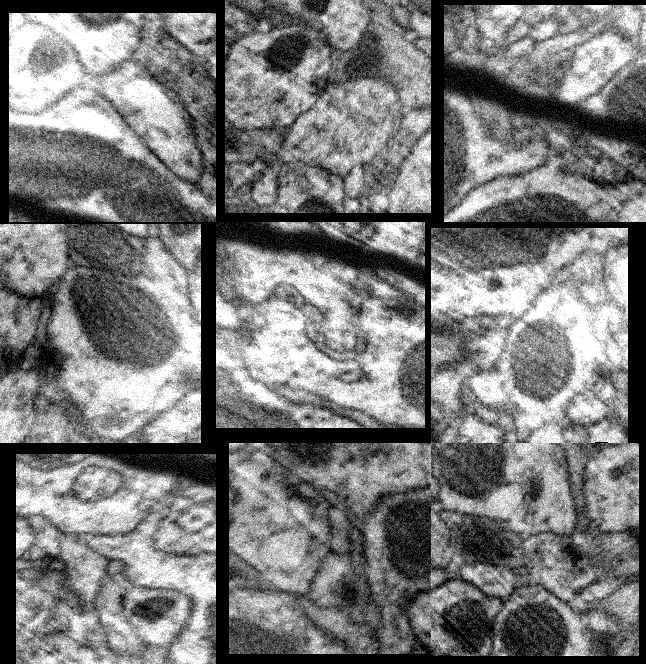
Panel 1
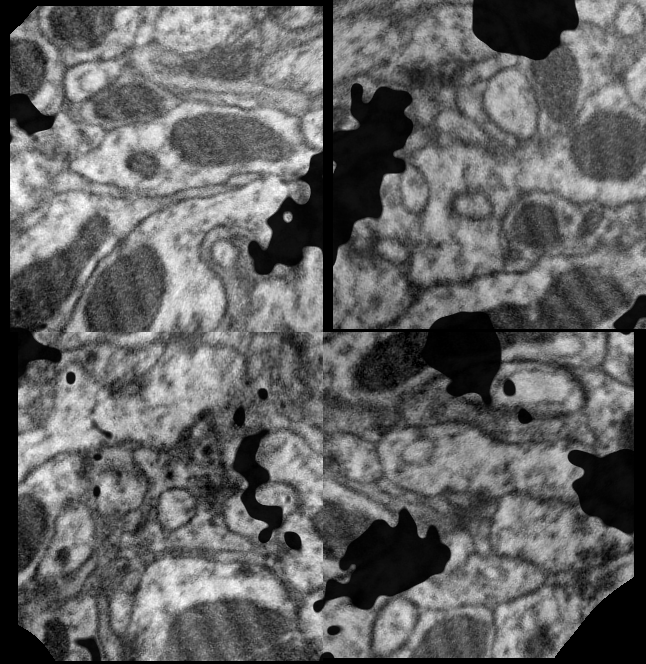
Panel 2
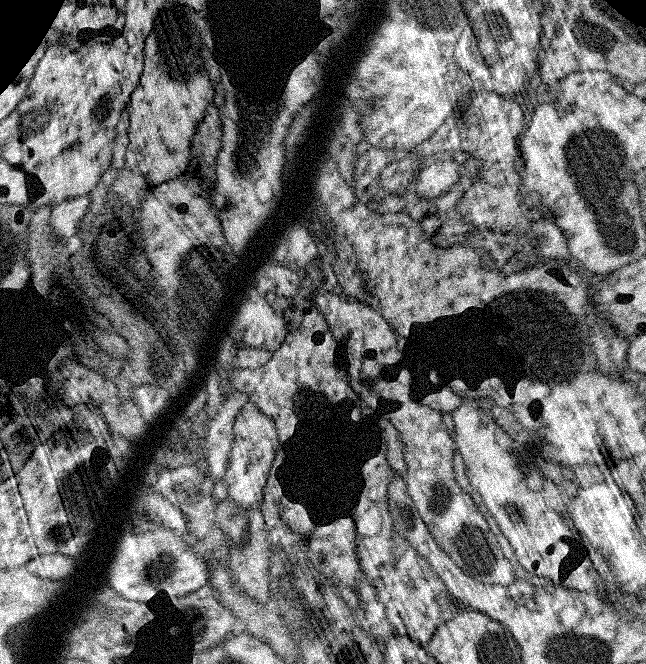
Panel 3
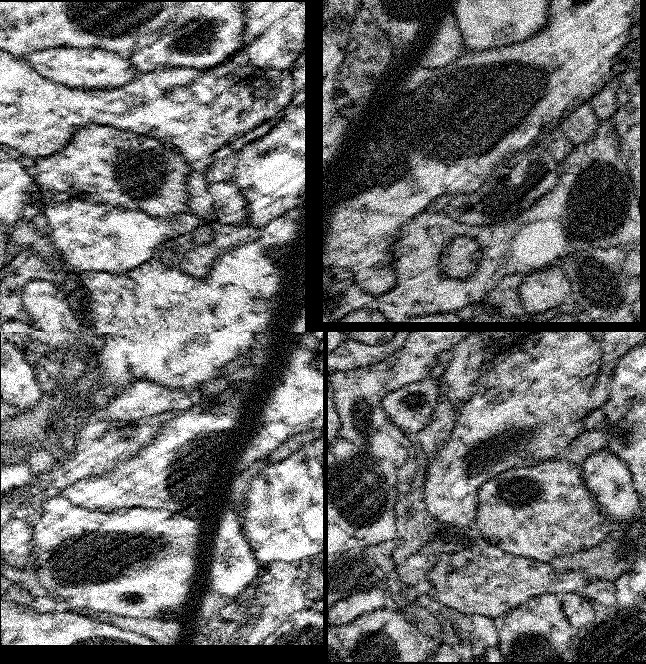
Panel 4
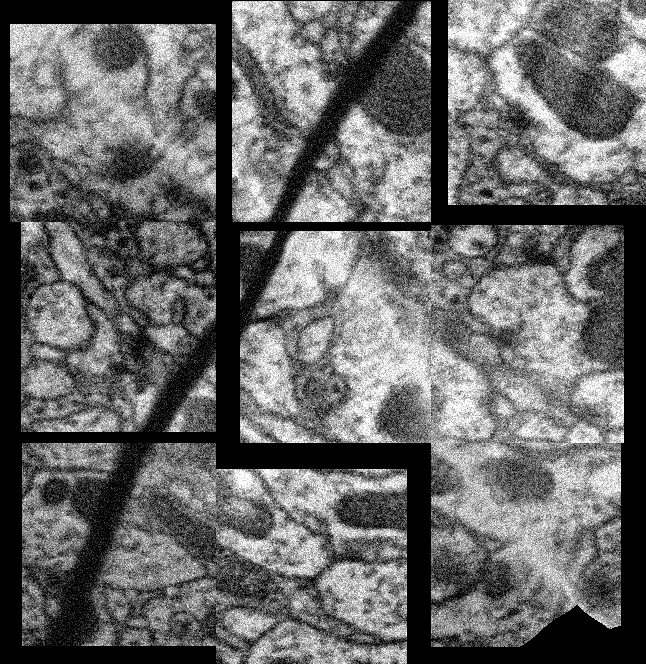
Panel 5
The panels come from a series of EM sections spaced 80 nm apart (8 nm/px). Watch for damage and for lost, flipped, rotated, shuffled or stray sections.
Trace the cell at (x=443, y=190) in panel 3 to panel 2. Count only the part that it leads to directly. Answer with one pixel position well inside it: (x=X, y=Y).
(x=177, y=506)

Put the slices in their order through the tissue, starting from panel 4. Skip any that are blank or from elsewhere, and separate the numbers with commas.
4, 1, 2, 5, 3

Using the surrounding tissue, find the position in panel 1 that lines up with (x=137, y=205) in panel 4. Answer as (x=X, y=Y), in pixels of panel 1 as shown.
(x=416, y=580)

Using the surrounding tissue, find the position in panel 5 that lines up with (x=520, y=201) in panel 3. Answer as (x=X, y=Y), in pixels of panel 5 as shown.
(x=524, y=147)

